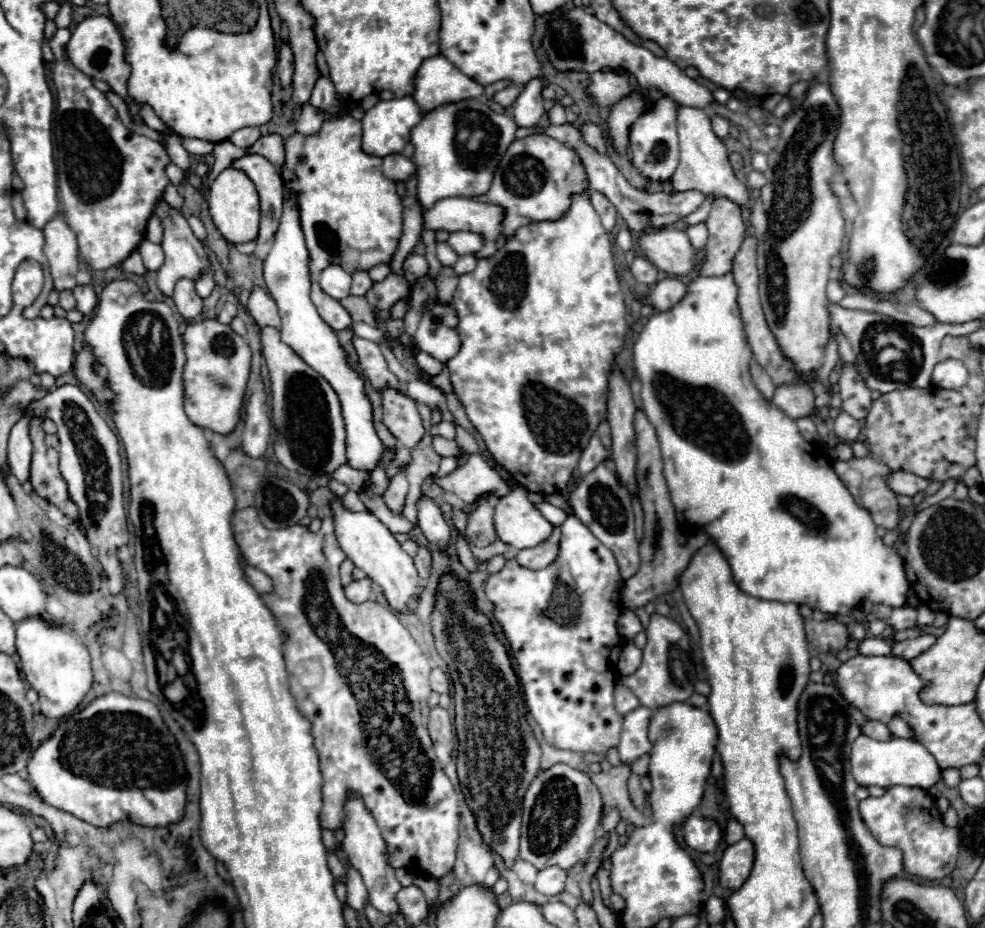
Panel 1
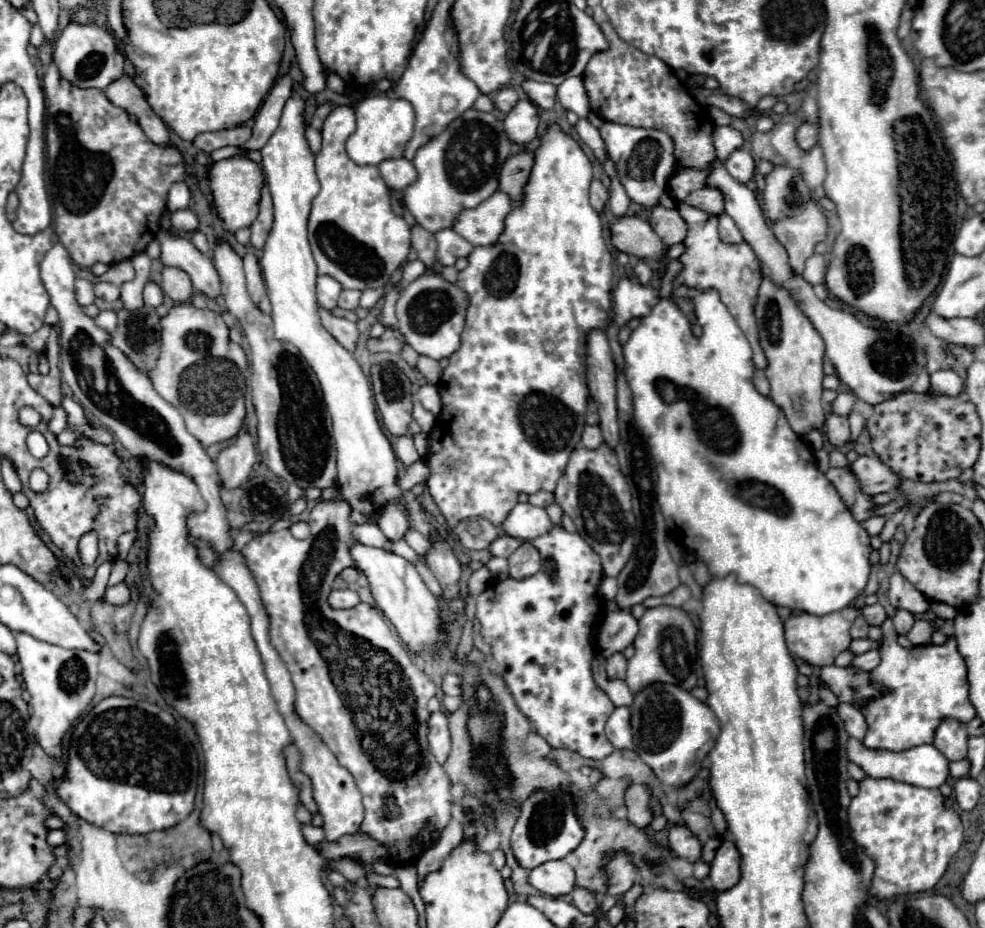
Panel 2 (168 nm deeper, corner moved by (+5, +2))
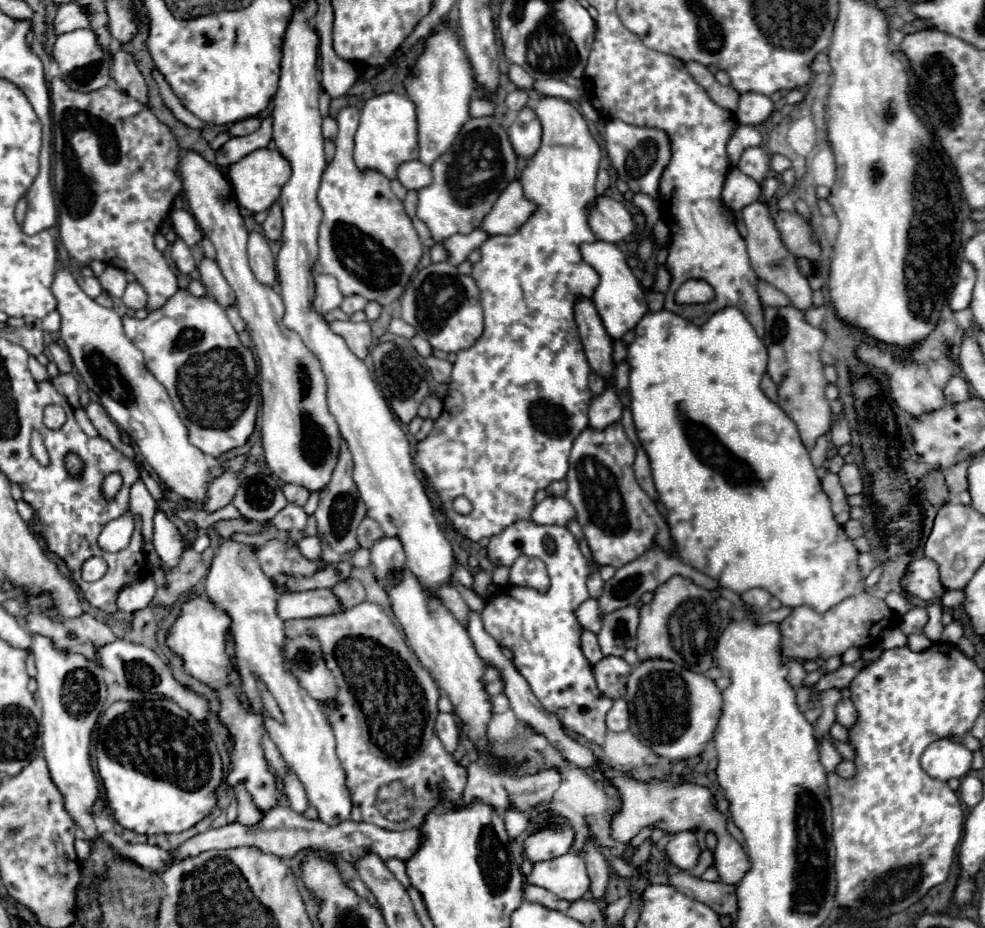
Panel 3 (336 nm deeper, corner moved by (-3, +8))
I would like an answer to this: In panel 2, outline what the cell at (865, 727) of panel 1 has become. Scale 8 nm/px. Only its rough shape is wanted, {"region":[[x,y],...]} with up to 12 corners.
{"region":[[840,704],[840,718],[852,738],[862,740],[868,732],[866,718],[854,706]]}

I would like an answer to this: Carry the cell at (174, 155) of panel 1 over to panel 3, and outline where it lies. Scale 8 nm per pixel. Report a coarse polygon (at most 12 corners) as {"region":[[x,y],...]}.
{"region":[[130,52],[112,54],[112,82],[142,104],[148,100],[144,76]]}

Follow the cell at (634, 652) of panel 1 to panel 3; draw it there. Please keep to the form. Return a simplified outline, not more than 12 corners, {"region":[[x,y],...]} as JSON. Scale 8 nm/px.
{"region":[[616,656],[592,666],[596,686],[616,700],[632,668]]}

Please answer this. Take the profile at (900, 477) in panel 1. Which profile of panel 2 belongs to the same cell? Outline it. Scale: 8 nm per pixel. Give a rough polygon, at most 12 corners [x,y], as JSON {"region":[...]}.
{"region":[[858,456],[850,470],[870,496],[900,488],[876,456]]}

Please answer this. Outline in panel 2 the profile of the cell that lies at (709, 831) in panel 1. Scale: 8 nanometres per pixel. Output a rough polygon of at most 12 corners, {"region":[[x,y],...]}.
{"region":[[674,826],[668,846],[690,862],[702,858],[702,844],[688,826]]}

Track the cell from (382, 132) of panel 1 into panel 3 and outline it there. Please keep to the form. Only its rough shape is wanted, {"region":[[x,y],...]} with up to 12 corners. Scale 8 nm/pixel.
{"region":[[394,92],[362,108],[354,160],[396,178],[418,158],[416,108]]}

